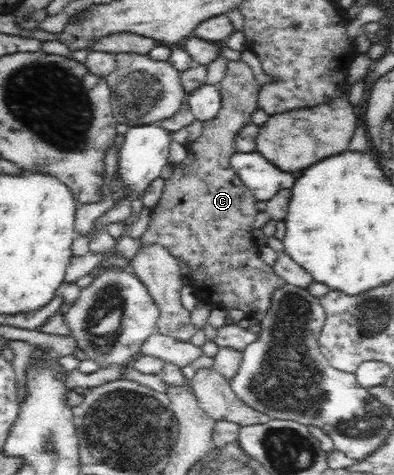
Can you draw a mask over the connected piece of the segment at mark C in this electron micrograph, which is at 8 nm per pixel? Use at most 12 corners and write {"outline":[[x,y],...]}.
{"outline":[[227,61],[219,113],[172,165],[142,245],[211,305],[266,312],[256,199],[227,162],[259,82]]}

